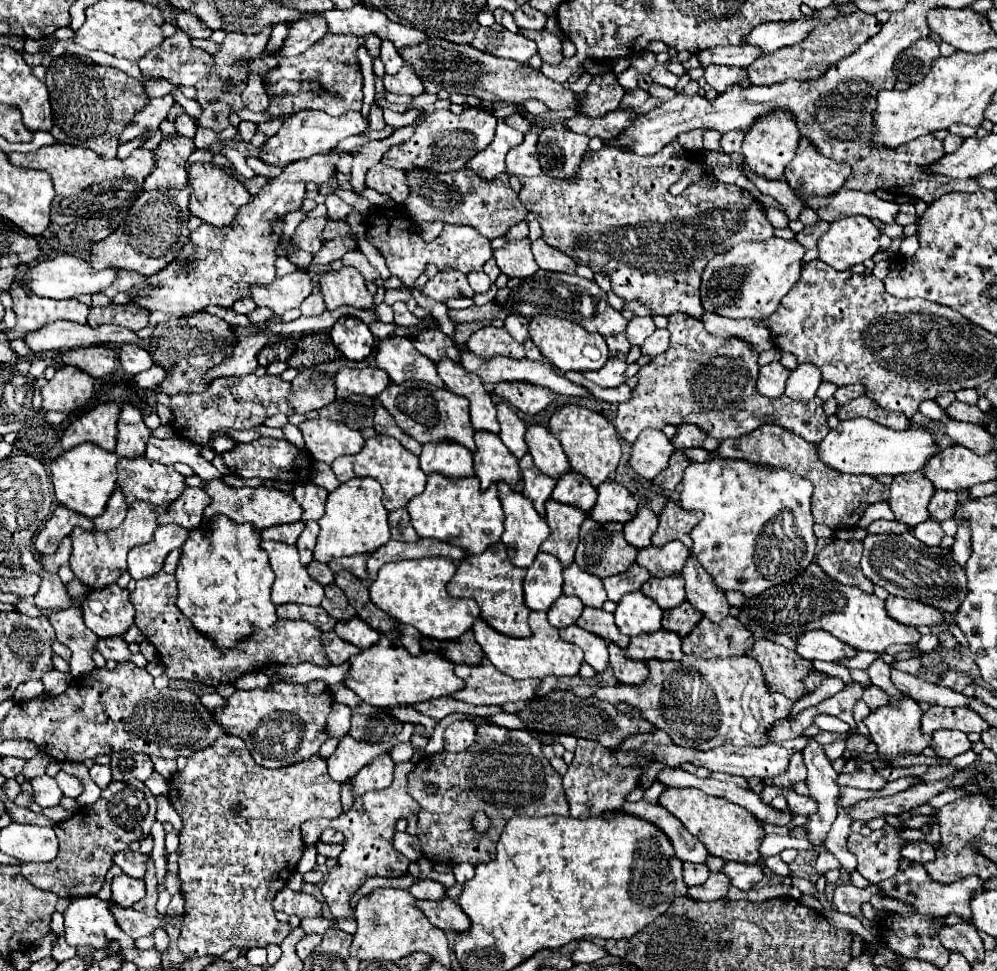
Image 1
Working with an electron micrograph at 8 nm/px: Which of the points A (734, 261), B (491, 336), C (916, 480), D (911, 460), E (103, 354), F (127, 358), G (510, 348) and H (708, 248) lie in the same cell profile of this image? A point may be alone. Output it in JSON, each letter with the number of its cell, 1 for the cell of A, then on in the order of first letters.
{"A":1,"B":2,"C":3,"D":4,"E":5,"F":6,"G":2,"H":7}

